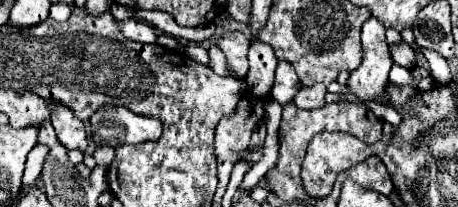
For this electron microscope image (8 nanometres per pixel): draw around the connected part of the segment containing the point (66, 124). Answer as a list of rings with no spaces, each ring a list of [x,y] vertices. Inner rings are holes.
[[[47,101],[49,111],[51,111],[51,123],[57,131],[59,141],[67,147],[67,149],[79,149],[85,153],[87,149],[87,133],[83,123],[75,117],[75,113],[59,103],[59,101]]]

